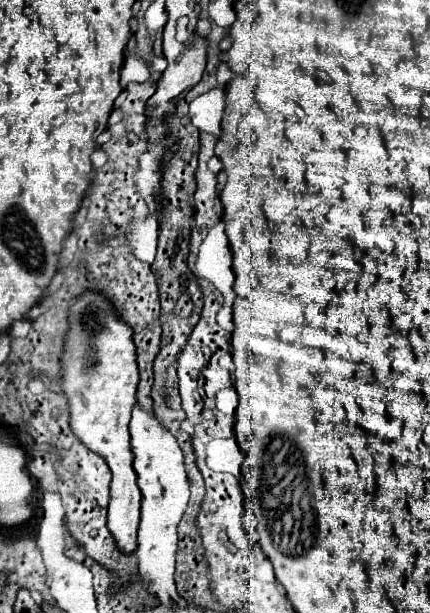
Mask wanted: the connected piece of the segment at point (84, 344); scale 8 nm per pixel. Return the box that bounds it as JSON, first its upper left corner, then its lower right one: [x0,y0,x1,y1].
[61,293,141,555]

